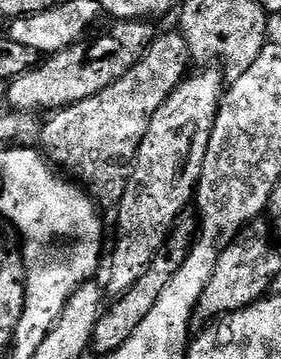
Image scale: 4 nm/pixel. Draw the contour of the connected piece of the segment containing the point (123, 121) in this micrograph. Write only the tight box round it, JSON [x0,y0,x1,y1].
[36,31,192,209]

